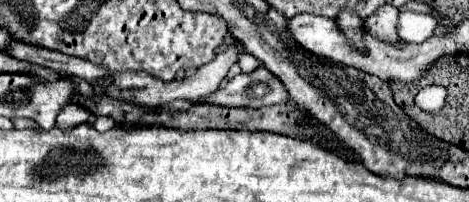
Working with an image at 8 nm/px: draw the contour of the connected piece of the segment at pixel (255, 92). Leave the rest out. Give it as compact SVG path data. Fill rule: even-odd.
M265 66L249 74L231 78L223 88L199 98L201 104L215 104L225 108L263 108L273 104L285 104L289 98L283 82L273 76Z

